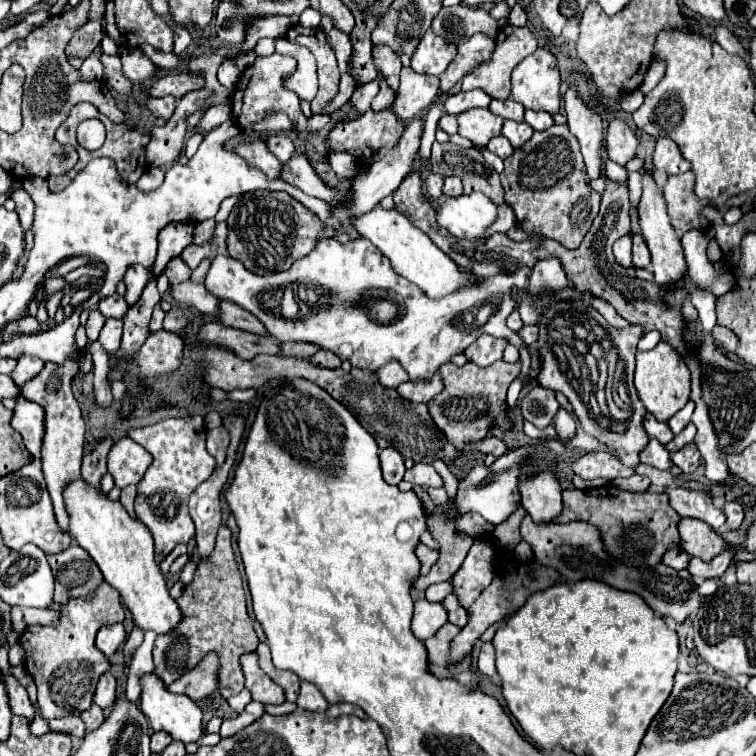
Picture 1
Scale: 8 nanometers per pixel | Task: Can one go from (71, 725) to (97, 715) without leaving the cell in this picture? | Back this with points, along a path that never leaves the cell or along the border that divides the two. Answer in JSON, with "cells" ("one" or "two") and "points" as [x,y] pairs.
{"cells":"two","points":[[79,714],[79,716],[82,718],[82,721],[84,722],[87,732]]}

